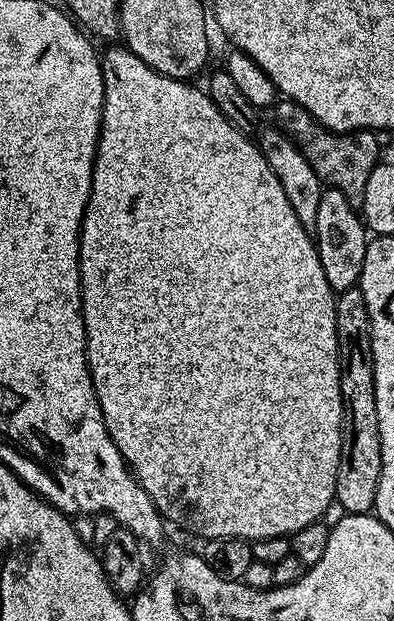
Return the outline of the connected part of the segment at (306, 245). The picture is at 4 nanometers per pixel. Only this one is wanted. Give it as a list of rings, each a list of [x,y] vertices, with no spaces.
[[[115,43],[115,44],[116,44],[116,45],[115,45],[115,46],[113,46],[113,47],[112,47],[112,49],[107,49],[107,50],[105,50],[105,51],[104,51],[104,50],[102,50],[102,53],[101,53],[101,60],[100,60],[100,62],[99,62],[99,66],[100,66],[100,67],[101,67],[101,75],[102,75],[102,76],[103,76],[103,122],[101,122],[101,124],[99,124],[99,146],[97,146],[97,147],[96,147],[96,148],[95,148],[95,166],[94,166],[94,167],[93,167],[93,175],[92,175],[92,176],[91,176],[91,194],[90,194],[90,195],[89,195],[89,199],[88,199],[88,200],[87,200],[87,206],[86,206],[86,207],[85,207],[85,211],[84,211],[84,212],[83,212],[83,225],[82,225],[82,227],[80,227],[80,228],[79,228],[79,291],[80,291],[80,293],[82,293],[82,295],[83,295],[83,326],[84,326],[84,327],[85,327],[85,331],[86,331],[86,332],[87,332],[87,369],[88,369],[88,371],[89,371],[89,372],[90,372],[90,373],[91,373],[91,382],[92,382],[92,383],[93,383],[93,387],[94,387],[94,388],[95,388],[95,398],[96,398],[96,399],[97,399],[97,400],[99,400],[99,406],[100,406],[100,407],[101,407],[101,411],[102,411],[102,412],[103,412],[103,418],[104,418],[104,419],[105,419],[105,427],[106,427],[106,428],[107,428],[107,430],[108,430],[108,431],[109,431],[109,435],[110,435],[110,436],[111,436],[111,438],[112,438],[112,439],[113,439],[113,443],[114,443],[114,444],[115,444],[115,446],[116,446],[116,447],[117,447],[117,451],[118,451],[118,452],[119,452],[119,453],[120,453],[120,454],[121,454],[121,456],[123,456],[123,459],[124,459],[124,462],[125,462],[125,464],[126,464],[126,466],[127,466],[127,468],[128,468],[128,469],[130,469],[130,470],[131,470],[131,472],[132,472],[132,474],[133,474],[133,476],[134,476],[134,478],[135,478],[135,480],[136,480],[136,481],[138,481],[138,482],[139,482],[139,486],[140,486],[140,487],[141,487],[141,488],[143,488],[143,490],[145,490],[145,491],[146,491],[146,492],[147,492],[147,496],[148,496],[148,497],[149,497],[149,499],[151,499],[151,500],[152,500],[152,501],[153,501],[153,503],[154,503],[154,504],[155,504],[155,505],[156,505],[156,507],[158,507],[158,508],[159,508],[159,512],[160,512],[160,514],[162,514],[162,516],[163,516],[163,517],[164,517],[164,518],[166,518],[166,520],[167,520],[167,521],[168,521],[168,522],[170,522],[170,524],[171,524],[171,521],[172,521],[172,523],[173,523],[173,524],[175,524],[175,525],[180,525],[180,527],[181,527],[181,528],[183,528],[183,529],[188,529],[188,531],[189,531],[189,532],[191,532],[191,533],[196,533],[196,535],[197,535],[197,536],[199,536],[199,539],[214,539],[214,538],[217,538],[217,537],[236,537],[236,538],[237,538],[237,539],[241,539],[241,540],[242,540],[242,541],[250,541],[250,542],[253,542],[253,541],[256,541],[256,540],[257,540],[257,539],[269,539],[269,538],[270,538],[270,537],[290,537],[290,536],[291,536],[291,534],[293,534],[293,533],[296,533],[296,532],[297,532],[297,531],[301,531],[301,527],[309,527],[309,523],[313,523],[313,522],[314,522],[314,521],[317,521],[317,520],[320,520],[320,518],[322,518],[322,517],[323,517],[323,516],[324,516],[324,513],[325,513],[325,511],[326,511],[326,508],[327,508],[327,507],[329,507],[329,503],[330,503],[330,502],[331,502],[331,501],[332,501],[332,500],[334,500],[334,499],[335,499],[335,484],[336,484],[336,483],[337,483],[337,467],[338,467],[338,466],[339,466],[339,460],[340,460],[340,459],[341,459],[341,443],[342,443],[342,442],[343,442],[343,400],[342,400],[342,399],[341,399],[341,383],[340,383],[340,382],[339,382],[339,352],[338,352],[338,351],[337,351],[337,319],[336,319],[336,318],[335,318],[335,298],[336,298],[336,296],[337,296],[337,295],[336,295],[336,294],[335,294],[335,293],[334,293],[334,292],[333,292],[333,291],[332,291],[332,290],[331,290],[331,288],[330,288],[330,287],[329,287],[329,279],[325,279],[325,271],[321,271],[321,259],[320,259],[320,258],[319,258],[319,253],[318,253],[318,252],[317,252],[317,250],[315,250],[315,242],[314,242],[314,240],[313,240],[313,237],[312,237],[312,234],[311,234],[311,233],[310,233],[310,232],[307,232],[307,230],[306,230],[306,229],[305,229],[305,227],[303,227],[303,226],[302,226],[302,225],[301,225],[301,222],[300,222],[300,220],[299,220],[299,219],[297,219],[297,214],[296,214],[296,212],[295,212],[295,211],[293,211],[293,208],[292,208],[292,207],[291,207],[291,206],[290,206],[290,205],[289,205],[289,201],[288,201],[288,199],[287,199],[287,198],[286,198],[286,197],[285,197],[285,192],[283,192],[283,190],[282,190],[282,187],[281,187],[281,183],[279,183],[279,182],[278,182],[278,179],[277,179],[277,175],[275,175],[275,174],[274,174],[274,173],[273,173],[273,169],[272,169],[272,167],[271,167],[271,166],[270,166],[270,165],[269,165],[269,163],[268,163],[268,162],[267,162],[267,159],[266,159],[266,156],[265,156],[265,154],[264,154],[264,153],[263,153],[263,152],[262,152],[262,150],[261,150],[261,149],[260,149],[260,146],[259,146],[259,145],[258,145],[258,144],[256,144],[256,142],[255,142],[255,141],[254,141],[254,140],[253,140],[253,142],[251,142],[251,141],[250,141],[250,140],[251,140],[251,139],[252,139],[252,138],[251,138],[251,137],[250,137],[250,136],[248,136],[248,134],[245,134],[245,133],[242,133],[242,132],[241,132],[241,130],[240,130],[240,129],[238,129],[238,128],[237,128],[237,127],[233,127],[233,123],[229,123],[229,119],[225,119],[225,115],[221,115],[221,111],[220,111],[220,110],[219,110],[219,109],[218,109],[218,108],[217,108],[217,107],[216,107],[216,105],[215,105],[215,104],[214,104],[214,103],[213,103],[213,99],[212,99],[212,98],[211,98],[211,97],[210,97],[210,96],[209,96],[209,94],[207,94],[207,93],[206,93],[206,92],[205,92],[205,91],[204,91],[204,90],[203,90],[203,89],[202,89],[202,88],[200,88],[200,86],[199,86],[199,89],[198,89],[198,87],[197,87],[197,86],[195,86],[195,85],[191,85],[191,84],[195,84],[195,83],[192,83],[192,82],[191,82],[191,81],[190,81],[190,80],[185,80],[185,81],[178,81],[178,79],[176,79],[176,77],[166,77],[166,76],[165,76],[165,75],[161,75],[161,74],[160,74],[160,73],[158,73],[158,71],[156,71],[156,70],[155,70],[155,69],[154,69],[154,68],[153,68],[153,67],[149,67],[149,63],[145,63],[145,62],[144,62],[144,61],[142,61],[142,60],[141,60],[141,59],[137,59],[137,55],[133,55],[133,54],[132,54],[132,53],[131,53],[131,51],[130,51],[130,49],[128,49],[128,48],[126,48],[126,47],[124,47],[124,46],[123,46],[123,45],[122,45],[122,44],[119,44],[119,43]]]

